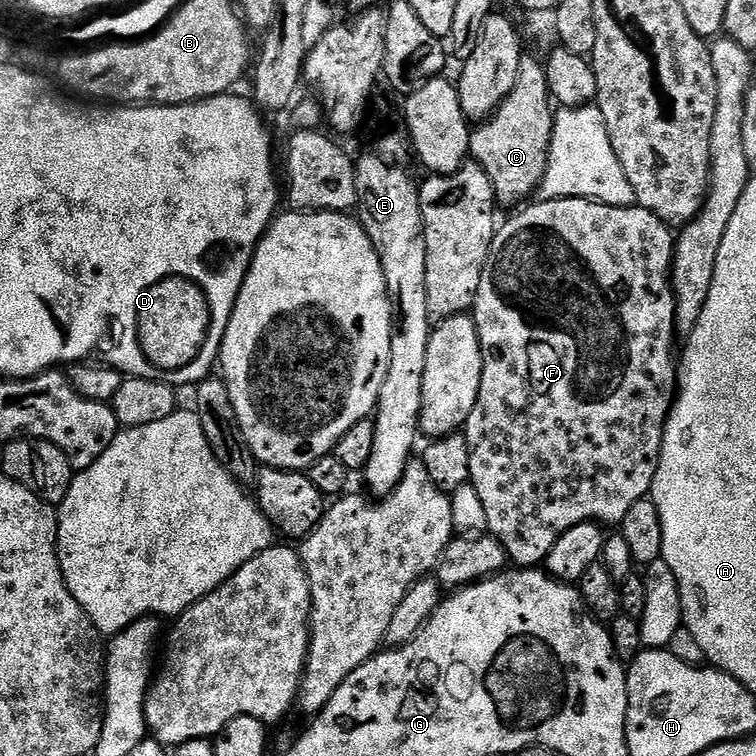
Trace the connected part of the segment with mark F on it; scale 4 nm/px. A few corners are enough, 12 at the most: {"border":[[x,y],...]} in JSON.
{"border":[[495,229],[469,481],[516,568],[651,493],[674,232]]}

